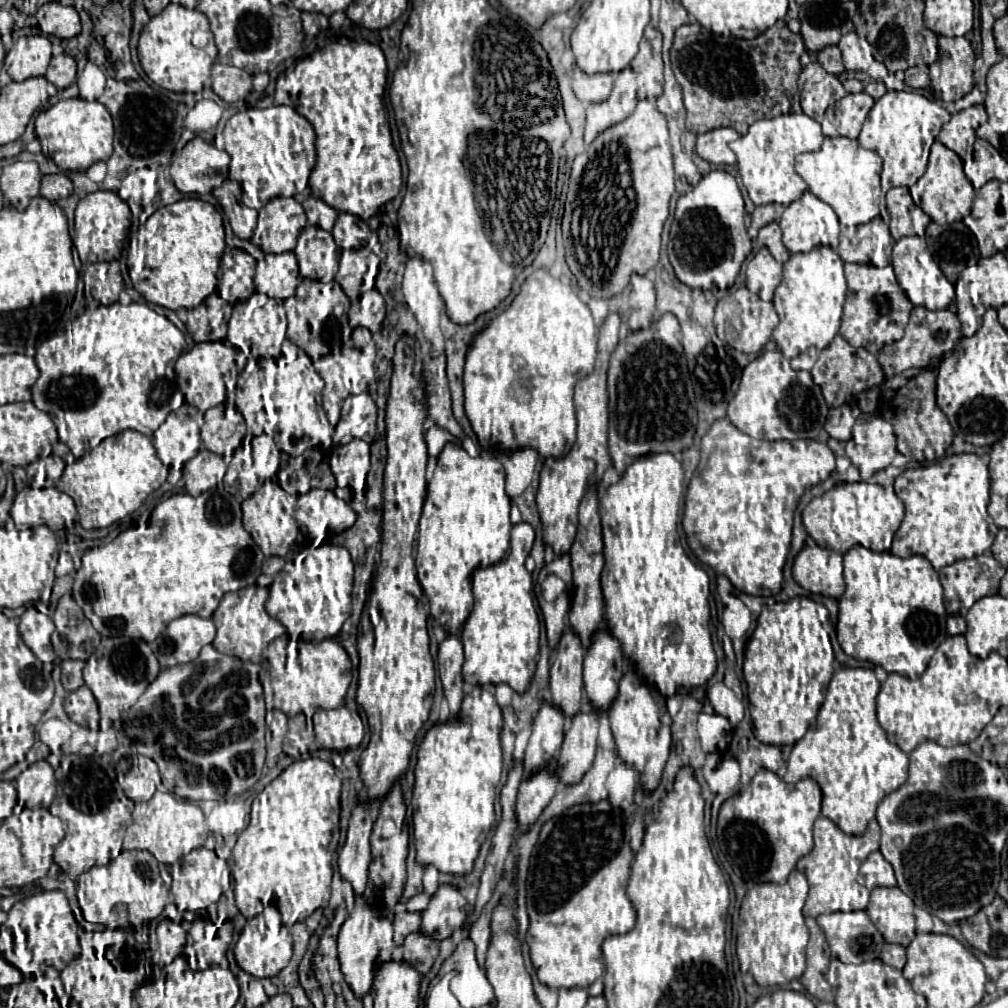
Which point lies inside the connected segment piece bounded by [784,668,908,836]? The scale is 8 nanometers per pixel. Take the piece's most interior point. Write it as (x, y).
(846, 751)

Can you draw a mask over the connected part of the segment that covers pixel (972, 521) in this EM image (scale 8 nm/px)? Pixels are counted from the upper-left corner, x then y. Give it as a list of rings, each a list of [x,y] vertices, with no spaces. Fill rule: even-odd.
[[[954,454],[930,466],[910,468],[896,478],[894,490],[906,506],[906,516],[890,548],[894,556],[924,556],[934,570],[940,570],[956,560],[980,556],[992,546],[998,526],[986,512],[990,476],[988,466],[980,456]]]

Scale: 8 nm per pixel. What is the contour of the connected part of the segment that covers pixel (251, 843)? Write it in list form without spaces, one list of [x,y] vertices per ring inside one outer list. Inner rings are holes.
[[[320,758],[292,762],[276,780],[272,780],[252,802],[250,824],[238,836],[232,850],[234,866],[231,874],[234,882],[236,906],[241,914],[252,919],[267,906],[276,906],[282,914],[282,922],[290,928],[296,922],[306,920],[316,908],[324,906],[330,898],[332,880],[332,856],[340,838],[340,780],[330,762]]]

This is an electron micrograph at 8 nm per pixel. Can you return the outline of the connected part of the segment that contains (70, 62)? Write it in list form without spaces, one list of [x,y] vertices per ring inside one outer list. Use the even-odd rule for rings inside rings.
[[[68,54],[54,56],[50,60],[48,72],[46,72],[46,80],[56,84],[60,90],[68,88],[76,80],[76,62],[74,62],[74,58],[68,56]]]

